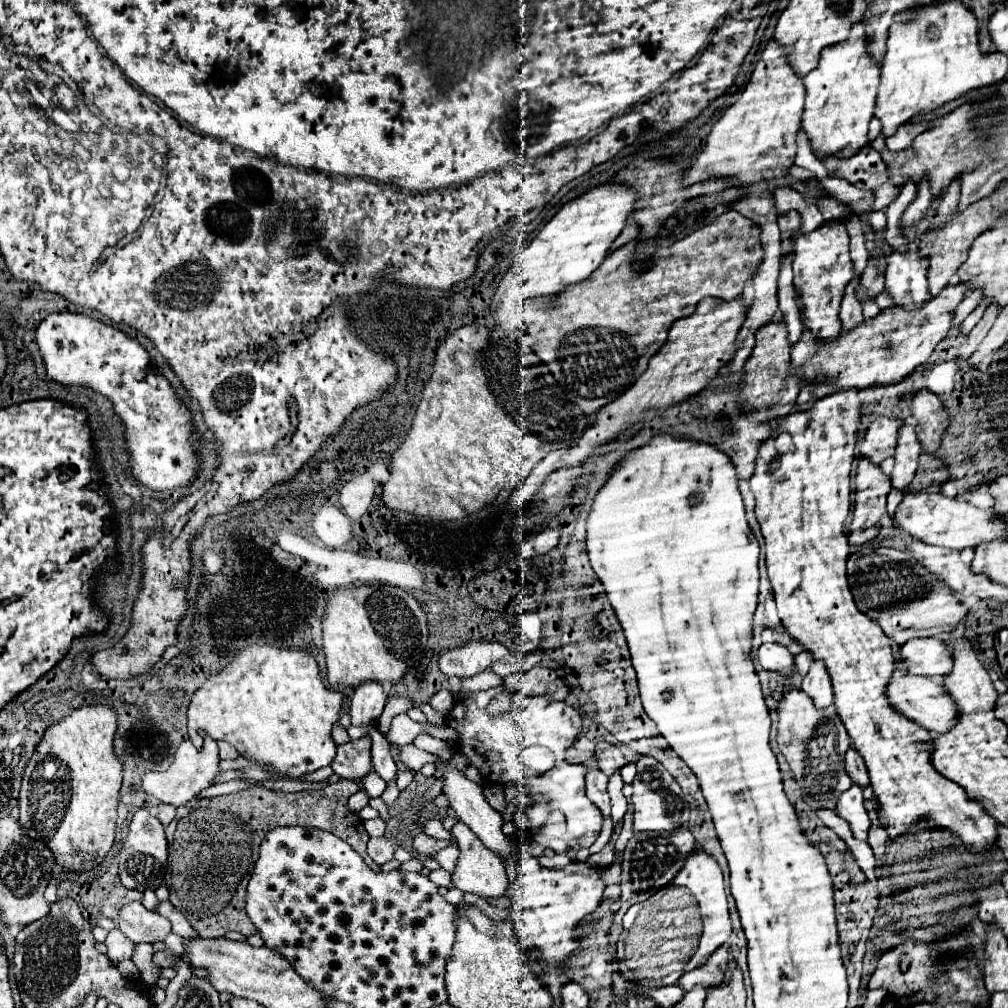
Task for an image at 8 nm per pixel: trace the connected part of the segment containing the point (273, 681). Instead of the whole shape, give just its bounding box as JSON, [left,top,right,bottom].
[187,639,343,777]

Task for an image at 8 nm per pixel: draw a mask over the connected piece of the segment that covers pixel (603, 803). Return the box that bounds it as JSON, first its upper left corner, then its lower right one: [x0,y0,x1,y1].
[585,759,611,817]

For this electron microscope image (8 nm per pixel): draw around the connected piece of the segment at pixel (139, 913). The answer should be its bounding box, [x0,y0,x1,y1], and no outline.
[117,901,171,943]

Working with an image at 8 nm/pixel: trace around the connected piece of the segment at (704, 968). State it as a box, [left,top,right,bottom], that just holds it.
[679,955,713,991]

